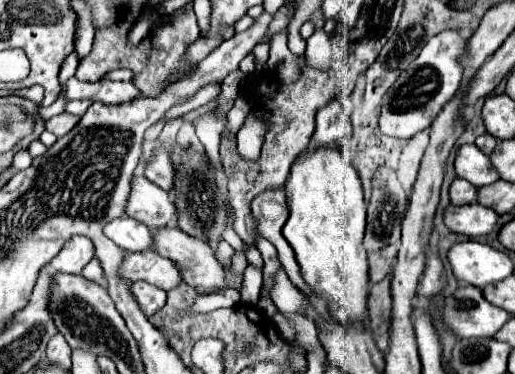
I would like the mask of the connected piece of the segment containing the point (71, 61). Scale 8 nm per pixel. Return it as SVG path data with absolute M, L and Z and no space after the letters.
M71 53L65 61L63 61L63 65L61 65L61 71L59 71L59 81L61 81L61 87L65 89L65 85L67 85L67 81L75 75L75 71L77 71L77 65L79 65L79 61L77 61L77 55L75 53Z

